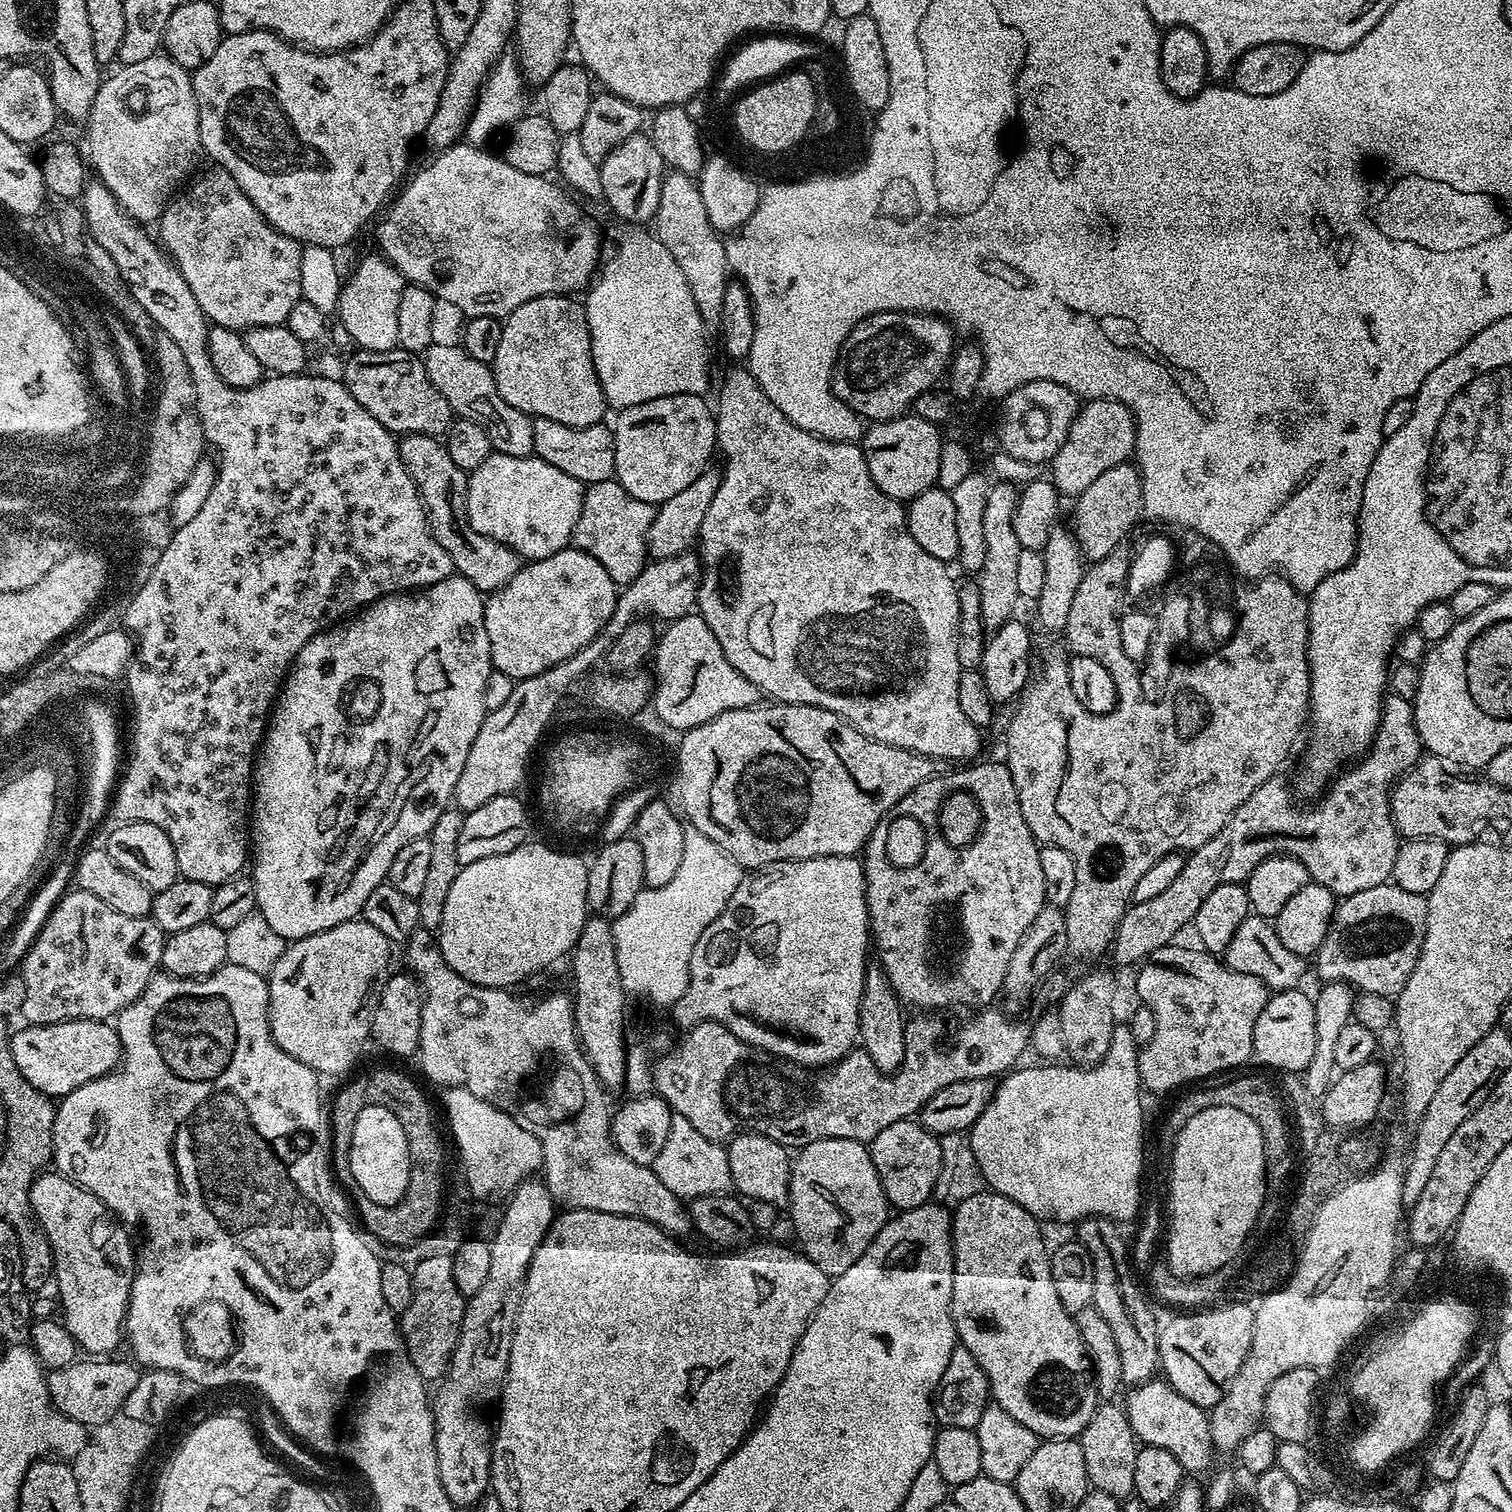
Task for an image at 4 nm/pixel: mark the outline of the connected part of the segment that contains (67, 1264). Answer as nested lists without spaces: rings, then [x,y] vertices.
[[[55,1170],[45,1171],[43,1174],[37,1176],[34,1183],[32,1183],[32,1189],[30,1190],[30,1202],[32,1203],[32,1215],[38,1218],[38,1222],[42,1226],[44,1231],[44,1237],[50,1242],[52,1247],[52,1253],[56,1259],[56,1267],[54,1269],[54,1285],[60,1291],[60,1304],[64,1307],[64,1316],[62,1315],[62,1323],[70,1330],[70,1334],[75,1338],[77,1345],[81,1349],[84,1348],[85,1353],[88,1354],[112,1354],[116,1347],[121,1347],[122,1337],[124,1336],[124,1319],[126,1318],[126,1310],[128,1309],[128,1299],[130,1298],[130,1286],[132,1285],[132,1279],[136,1276],[136,1257],[137,1253],[134,1251],[134,1244],[132,1248],[132,1240],[128,1237],[129,1229],[125,1227],[121,1221],[115,1219],[111,1212],[109,1212],[106,1205],[97,1198],[92,1192],[86,1191],[81,1188],[79,1184],[72,1183],[71,1180],[67,1180],[66,1177],[61,1176],[59,1172]]]

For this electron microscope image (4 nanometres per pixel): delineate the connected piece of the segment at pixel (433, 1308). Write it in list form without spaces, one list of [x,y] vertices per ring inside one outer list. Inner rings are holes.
[[[437,1254],[434,1258],[426,1258],[423,1262],[415,1262],[412,1268],[414,1282],[414,1298],[410,1298],[410,1306],[399,1313],[398,1323],[400,1335],[404,1337],[404,1349],[408,1351],[414,1370],[426,1382],[439,1381],[447,1373],[448,1365],[462,1330],[462,1318],[466,1298],[454,1283],[454,1266],[452,1257]]]

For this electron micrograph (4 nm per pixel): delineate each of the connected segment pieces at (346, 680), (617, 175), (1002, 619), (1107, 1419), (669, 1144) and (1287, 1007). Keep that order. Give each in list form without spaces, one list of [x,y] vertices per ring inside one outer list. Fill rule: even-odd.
[[[453,574],[447,576],[442,582],[431,584],[429,588],[383,596],[381,600],[376,600],[373,604],[368,605],[367,608],[359,609],[351,618],[345,619],[343,622],[337,622],[331,628],[326,628],[314,638],[310,638],[310,642],[306,642],[306,646],[302,646],[302,650],[296,655],[294,667],[289,671],[280,689],[280,694],[276,697],[276,703],[264,729],[264,739],[258,749],[254,765],[254,791],[250,805],[250,875],[256,891],[256,907],[260,916],[266,918],[266,922],[270,922],[272,929],[285,942],[301,940],[310,934],[318,934],[322,930],[330,930],[330,926],[338,926],[347,920],[357,919],[364,911],[366,898],[370,898],[371,892],[379,884],[387,881],[390,862],[394,862],[394,858],[398,855],[398,850],[402,850],[402,846],[406,846],[406,842],[414,842],[414,838],[427,836],[428,831],[434,826],[434,822],[438,822],[438,814],[442,814],[444,809],[449,807],[454,790],[458,786],[458,777],[462,774],[462,766],[466,766],[466,754],[470,754],[470,746],[474,746],[474,738],[478,738],[478,730],[482,726],[486,715],[484,703],[482,702],[482,690],[486,690],[486,678],[494,670],[492,667],[492,655],[490,654],[490,638],[486,638],[486,626],[484,625],[484,601],[485,597],[466,577]]]
[[[637,134],[626,138],[606,159],[599,161],[603,203],[620,220],[629,225],[644,226],[655,217],[658,210],[658,194],[662,194],[662,182],[666,165],[662,154],[654,146],[651,135]]]
[[[996,484],[986,494],[986,511],[982,514],[982,531],[986,538],[986,558],[975,577],[978,595],[982,602],[982,626],[985,633],[996,632],[1007,620],[1013,619],[1016,603],[1021,603],[1018,594],[1017,567],[1021,546],[1014,534],[1014,506],[1020,497],[1017,485]]]
[[[1116,1402],[1097,1403],[1094,1418],[1086,1422],[1086,1430],[1078,1437],[1082,1454],[1086,1458],[1088,1483],[1097,1492],[1105,1492],[1117,1498],[1131,1497],[1134,1493],[1134,1462],[1138,1441],[1128,1421],[1128,1413]]]
[[[673,1113],[671,1118],[666,1143],[650,1167],[654,1174],[658,1174],[662,1186],[666,1186],[666,1190],[681,1198],[718,1196],[732,1188],[727,1149],[721,1143],[700,1134],[690,1122],[686,1121],[686,1118],[676,1113]]]
[[[1300,988],[1269,995],[1258,1022],[1254,1022],[1252,1051],[1255,1059],[1268,1068],[1277,1068],[1277,1073],[1303,1073],[1304,1067],[1314,1058],[1314,1006],[1315,999]]]

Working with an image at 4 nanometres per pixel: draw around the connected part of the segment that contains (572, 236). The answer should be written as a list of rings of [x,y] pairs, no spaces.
[[[457,142],[449,146],[449,148],[437,151],[433,155],[436,157],[425,168],[418,169],[416,173],[413,171],[403,181],[399,191],[391,197],[390,203],[383,209],[382,215],[379,217],[379,220],[381,219],[380,225],[376,228],[376,244],[380,247],[377,248],[379,255],[383,256],[388,263],[393,264],[404,275],[407,283],[417,284],[426,290],[430,290],[437,300],[452,302],[468,318],[474,316],[503,318],[509,316],[514,310],[518,310],[518,306],[522,306],[522,302],[530,302],[530,298],[583,293],[591,285],[602,263],[602,255],[600,256],[600,232],[596,229],[595,222],[587,220],[580,213],[579,206],[574,201],[568,200],[566,194],[568,192],[563,187],[560,187],[561,189],[555,188],[548,176],[522,174],[522,170],[514,170],[514,166],[510,166],[510,162],[506,162],[503,155],[496,153],[495,156],[494,153],[487,152],[488,150],[484,146]]]

